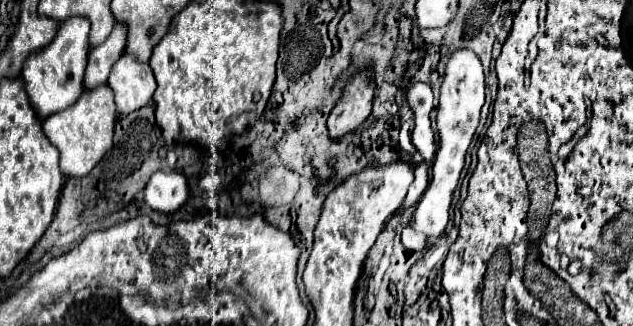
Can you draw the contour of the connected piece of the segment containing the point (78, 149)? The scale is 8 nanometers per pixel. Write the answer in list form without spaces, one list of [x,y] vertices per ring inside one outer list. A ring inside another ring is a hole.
[[[98,85],[96,89],[86,89],[80,99],[62,113],[50,115],[42,129],[48,141],[60,151],[60,169],[68,177],[86,177],[100,159],[112,149],[114,127],[118,121],[118,111],[114,105],[114,93],[108,85]]]

